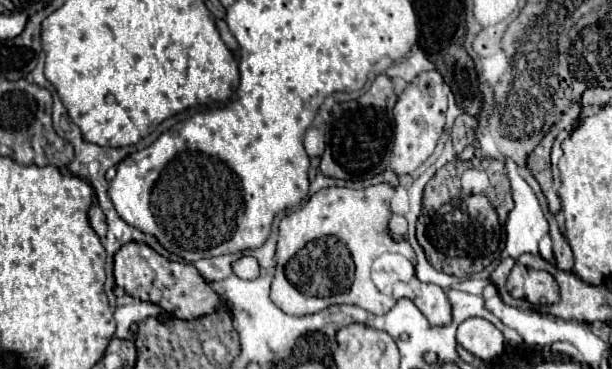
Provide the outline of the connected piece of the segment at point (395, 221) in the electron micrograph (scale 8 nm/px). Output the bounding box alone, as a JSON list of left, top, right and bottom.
[389,216,407,242]

